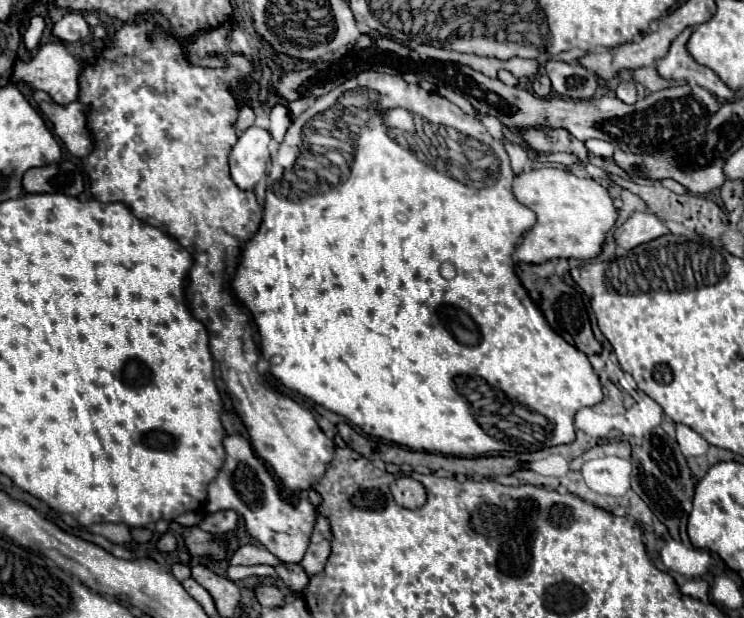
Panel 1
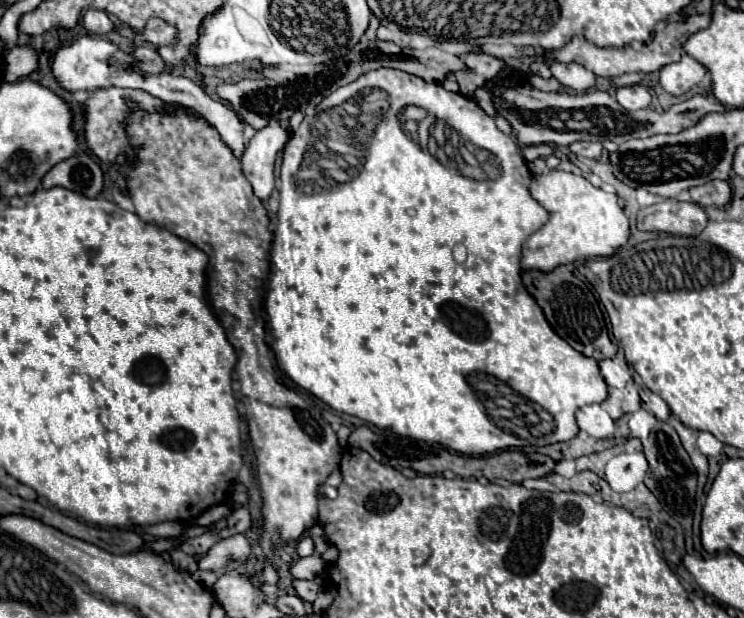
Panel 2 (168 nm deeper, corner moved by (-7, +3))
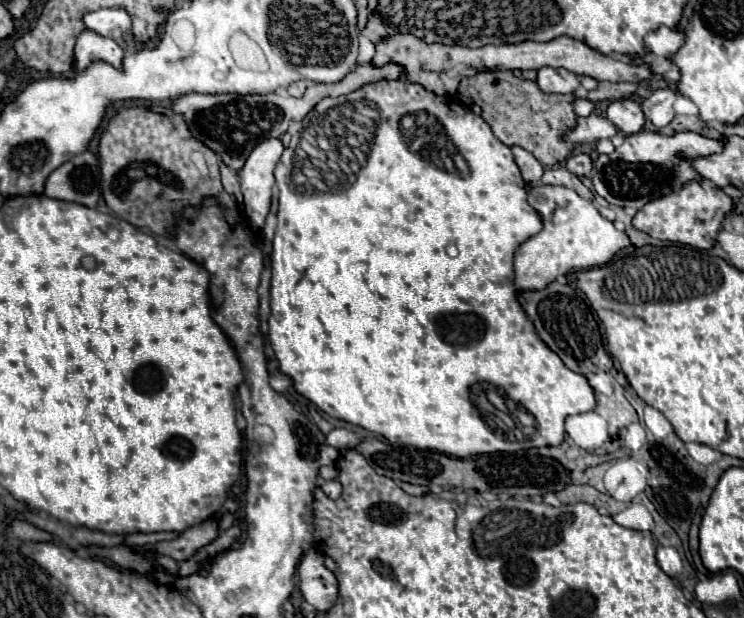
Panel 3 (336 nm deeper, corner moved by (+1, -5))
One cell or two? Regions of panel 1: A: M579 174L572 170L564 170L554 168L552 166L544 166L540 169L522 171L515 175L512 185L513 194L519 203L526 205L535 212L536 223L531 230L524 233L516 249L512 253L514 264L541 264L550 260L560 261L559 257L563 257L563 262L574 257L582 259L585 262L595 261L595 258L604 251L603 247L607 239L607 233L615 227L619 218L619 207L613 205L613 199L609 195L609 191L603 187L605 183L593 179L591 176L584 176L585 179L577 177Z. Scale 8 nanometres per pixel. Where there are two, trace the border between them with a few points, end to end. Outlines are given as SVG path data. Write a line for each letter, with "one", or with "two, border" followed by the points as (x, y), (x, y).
A: one

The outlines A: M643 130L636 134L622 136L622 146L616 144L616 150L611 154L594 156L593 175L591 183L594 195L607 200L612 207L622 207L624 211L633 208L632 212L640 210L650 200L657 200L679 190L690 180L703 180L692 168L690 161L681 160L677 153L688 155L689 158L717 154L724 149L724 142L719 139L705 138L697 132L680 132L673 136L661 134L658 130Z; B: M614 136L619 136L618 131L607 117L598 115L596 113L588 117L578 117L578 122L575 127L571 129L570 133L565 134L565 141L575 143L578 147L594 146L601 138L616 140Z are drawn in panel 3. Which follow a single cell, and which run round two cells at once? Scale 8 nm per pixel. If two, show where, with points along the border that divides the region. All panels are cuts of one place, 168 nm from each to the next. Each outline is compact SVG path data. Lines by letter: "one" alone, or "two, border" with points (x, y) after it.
A: one
B: one

